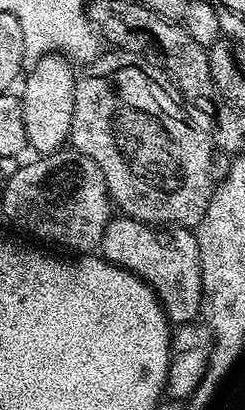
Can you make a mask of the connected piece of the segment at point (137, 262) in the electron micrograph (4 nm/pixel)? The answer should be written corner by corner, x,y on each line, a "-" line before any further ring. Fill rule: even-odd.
115,215
110,218
104,229
104,237
100,242
98,252
103,260
112,261
114,265
135,273
149,287
159,289
159,293
163,293
163,297
167,297
167,309
171,309
171,313
175,313
175,317
179,317
180,325
196,320
200,316
199,308
202,310
205,305
203,280
201,279
203,268
199,262
199,238
190,228
156,228
156,226
147,225
144,221
138,221
126,215

